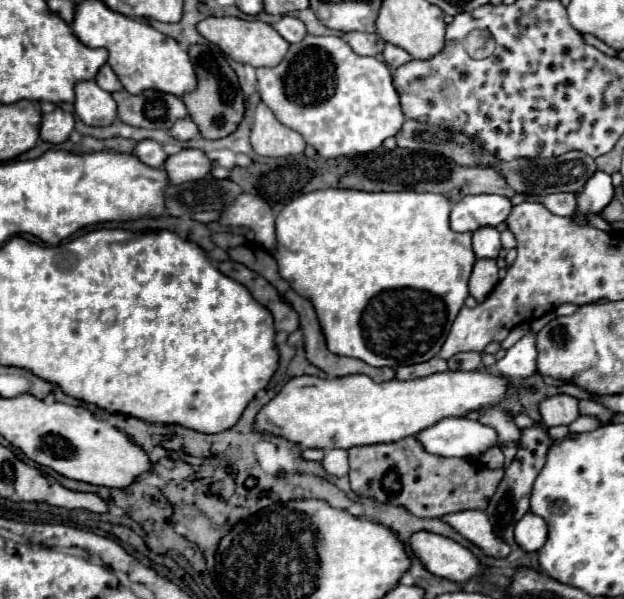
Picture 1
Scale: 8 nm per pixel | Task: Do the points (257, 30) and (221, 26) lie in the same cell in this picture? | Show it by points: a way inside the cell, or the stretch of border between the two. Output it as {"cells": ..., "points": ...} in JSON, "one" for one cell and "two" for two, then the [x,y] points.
{"cells":"one","points":[[239,33]]}

